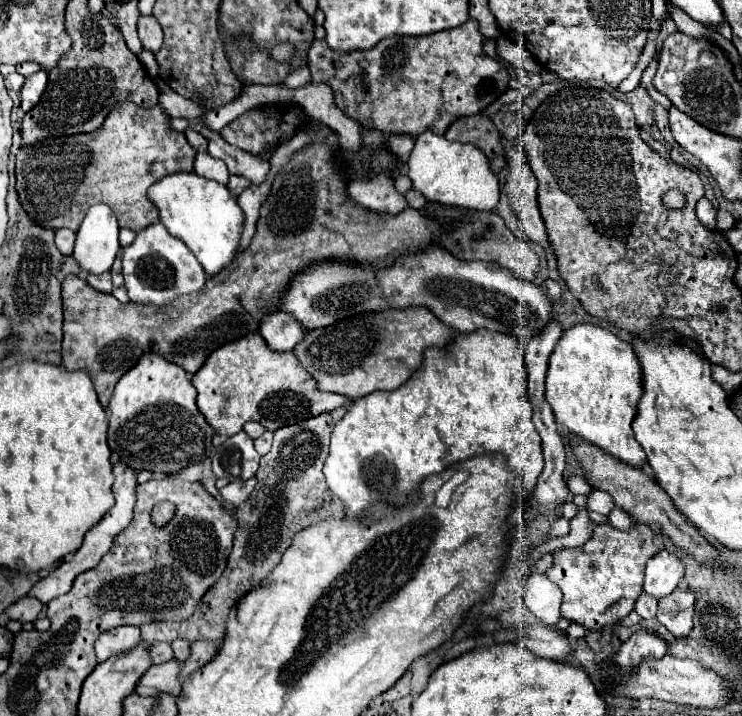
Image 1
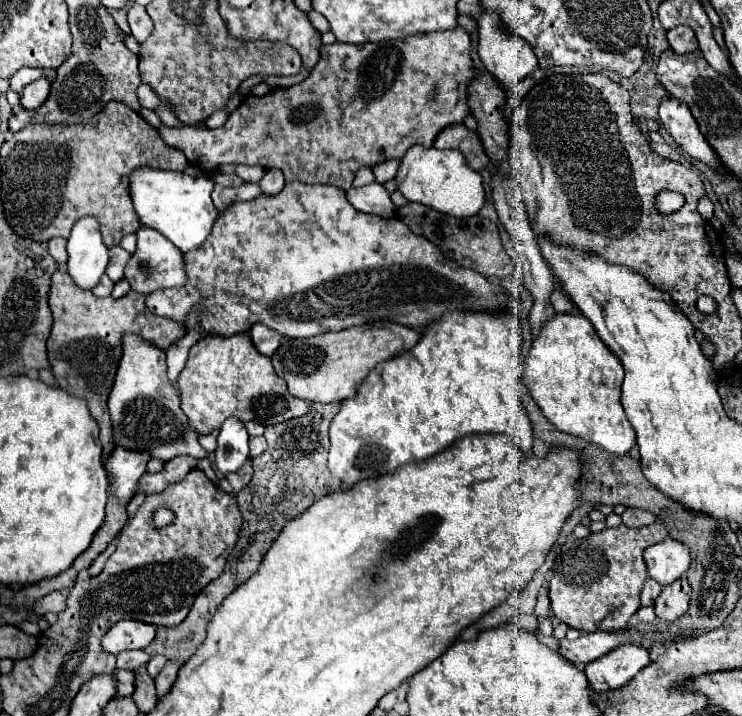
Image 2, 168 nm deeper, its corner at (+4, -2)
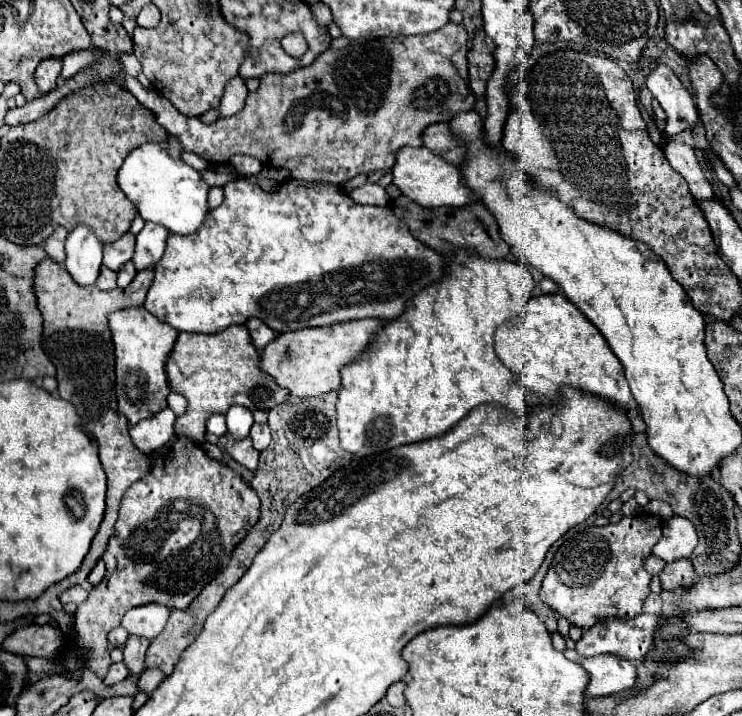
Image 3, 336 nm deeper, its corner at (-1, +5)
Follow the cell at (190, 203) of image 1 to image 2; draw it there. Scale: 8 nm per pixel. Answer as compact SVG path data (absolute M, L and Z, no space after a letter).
M142 167L130 175L130 195L140 221L168 237L182 253L198 249L218 219L218 211L210 199L212 187L214 181L210 177L192 177L180 171Z

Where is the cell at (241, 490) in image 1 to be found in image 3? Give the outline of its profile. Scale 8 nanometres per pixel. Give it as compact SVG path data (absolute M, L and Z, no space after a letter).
M229 432L225 434L225 438L227 438L225 450L227 450L239 464L243 464L243 466L249 468L249 470L255 470L255 468L257 468L257 462L259 462L259 452L253 448L251 438L233 440Z

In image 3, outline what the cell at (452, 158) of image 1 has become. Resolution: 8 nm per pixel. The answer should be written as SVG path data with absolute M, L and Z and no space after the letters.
M405 146L397 152L397 162L395 162L395 174L393 174L393 184L413 202L417 202L423 208L439 208L439 206L465 206L473 200L473 194L465 190L461 184L461 170L453 164L443 162L443 158L435 156L431 150L421 148L411 148Z

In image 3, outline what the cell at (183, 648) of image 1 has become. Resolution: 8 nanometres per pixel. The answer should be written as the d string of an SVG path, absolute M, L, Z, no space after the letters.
M145 670L145 672L139 676L139 680L137 680L137 690L151 694L151 692L159 686L159 682L161 682L163 678L165 678L165 676L163 676L159 670Z

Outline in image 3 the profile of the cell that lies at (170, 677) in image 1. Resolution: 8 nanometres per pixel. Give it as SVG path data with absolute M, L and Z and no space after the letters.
M117 662L117 664L111 664L111 666L109 666L109 670L107 670L107 676L103 678L103 682L105 682L107 686L111 686L111 684L117 684L117 682L125 680L127 676L129 676L129 670L127 670L127 666L125 666L123 662Z

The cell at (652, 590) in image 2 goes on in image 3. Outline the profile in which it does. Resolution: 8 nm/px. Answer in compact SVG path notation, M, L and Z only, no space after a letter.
M647 556L645 558L645 562L643 562L643 568L651 574L651 576L657 576L659 574L659 570L663 570L663 566L665 566L665 562L661 560L661 558L657 558L657 556Z

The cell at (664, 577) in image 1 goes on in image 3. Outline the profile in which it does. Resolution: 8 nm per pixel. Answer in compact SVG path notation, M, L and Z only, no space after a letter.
M671 516L663 524L663 538L655 544L653 554L665 562L675 562L679 558L689 558L699 538L695 526L681 516Z

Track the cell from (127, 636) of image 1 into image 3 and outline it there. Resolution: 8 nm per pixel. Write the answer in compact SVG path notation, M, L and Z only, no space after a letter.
M157 602L143 604L143 606L135 608L135 610L129 610L123 616L121 626L125 626L125 630L129 634L135 634L135 636L143 636L147 640L153 640L165 628L167 618L169 618L169 612L171 610L167 606L157 604Z

